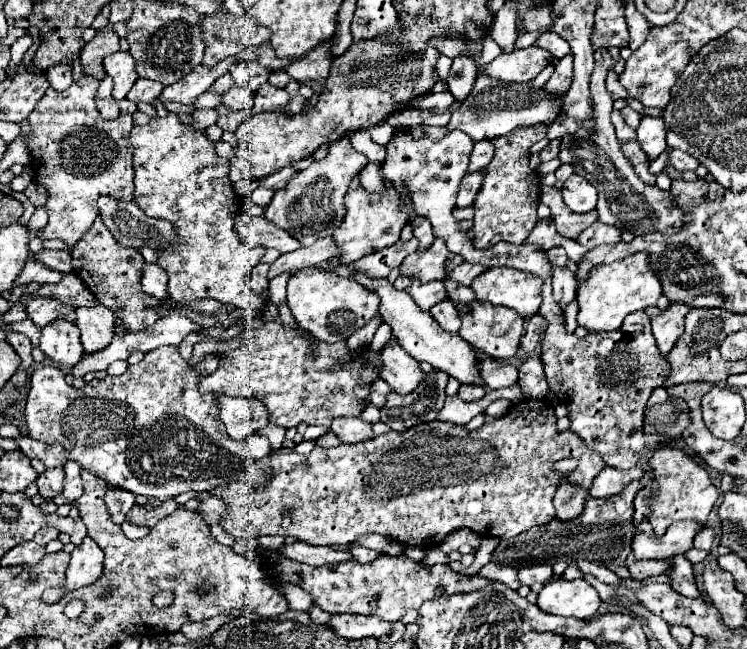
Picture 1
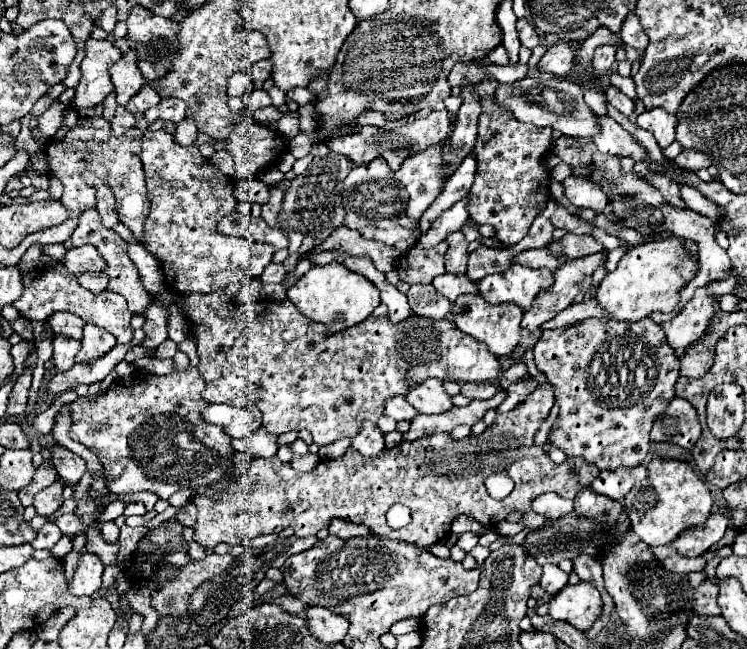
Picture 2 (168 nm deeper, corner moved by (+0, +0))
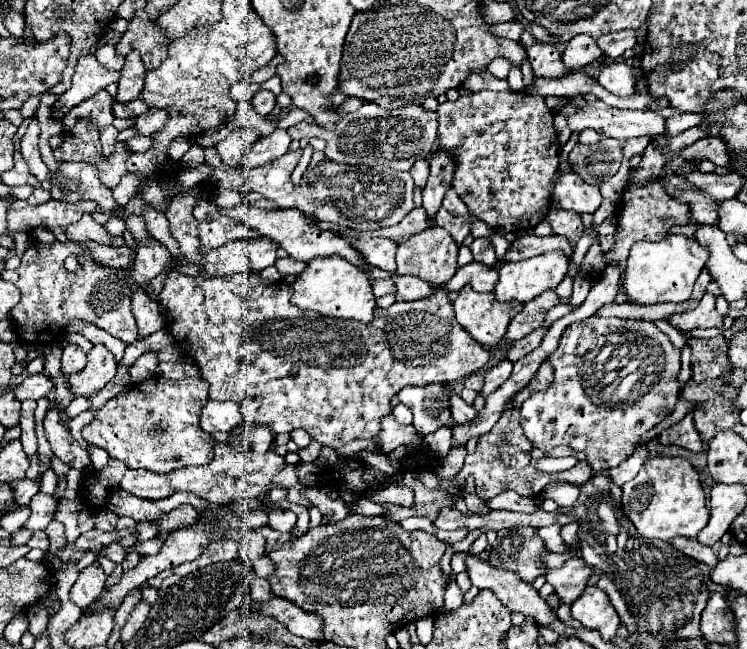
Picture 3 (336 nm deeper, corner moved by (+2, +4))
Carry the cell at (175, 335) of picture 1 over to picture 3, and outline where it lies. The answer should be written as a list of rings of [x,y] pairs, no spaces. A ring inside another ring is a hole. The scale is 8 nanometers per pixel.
[[[38,373],[38,375],[26,375],[26,379],[14,389],[14,395],[18,401],[40,399],[40,397],[50,395],[52,389],[54,389],[52,379],[44,373]]]

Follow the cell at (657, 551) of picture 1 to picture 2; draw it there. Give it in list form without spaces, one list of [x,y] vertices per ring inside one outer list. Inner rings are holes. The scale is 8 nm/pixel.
[[[714,513],[704,525],[682,531],[680,537],[670,543],[670,547],[676,549],[682,557],[698,557],[722,539],[726,527],[728,519],[720,513]]]

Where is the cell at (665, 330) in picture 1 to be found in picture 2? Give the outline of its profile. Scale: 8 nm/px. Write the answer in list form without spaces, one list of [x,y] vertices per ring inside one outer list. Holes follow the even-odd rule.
[[[698,289],[698,295],[694,295],[674,319],[660,325],[666,333],[668,345],[674,349],[678,357],[690,343],[698,341],[704,335],[708,321],[718,309],[718,301],[710,301],[706,289]]]

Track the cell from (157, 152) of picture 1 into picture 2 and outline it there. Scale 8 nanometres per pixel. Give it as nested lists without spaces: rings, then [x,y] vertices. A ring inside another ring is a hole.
[[[148,129],[140,145],[152,203],[150,215],[144,221],[144,249],[160,261],[168,289],[176,295],[212,293],[224,289],[228,283],[244,283],[250,277],[260,277],[272,261],[274,247],[216,231],[218,221],[236,211],[238,205],[232,195],[232,179],[210,159],[202,157],[196,145],[182,147],[174,139],[174,133],[164,129]]]

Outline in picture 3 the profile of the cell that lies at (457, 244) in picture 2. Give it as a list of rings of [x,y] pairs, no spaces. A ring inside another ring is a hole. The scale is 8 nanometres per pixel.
[[[442,207],[442,209],[438,211],[438,215],[436,215],[436,225],[442,227],[442,229],[446,229],[446,231],[454,237],[454,241],[456,241],[458,245],[466,239],[466,235],[472,233],[472,225],[470,225],[468,219],[456,217],[456,215],[448,213],[444,207]]]

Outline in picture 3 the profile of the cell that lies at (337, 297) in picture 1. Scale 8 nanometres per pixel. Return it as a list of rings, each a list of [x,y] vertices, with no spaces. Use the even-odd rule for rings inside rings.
[[[336,255],[314,257],[308,263],[308,267],[300,275],[296,275],[292,289],[294,289],[292,303],[300,309],[310,309],[310,311],[316,311],[326,317],[356,319],[356,321],[364,321],[364,323],[370,323],[374,317],[376,299],[372,295],[372,285],[370,285],[368,275],[360,267],[340,259]]]

